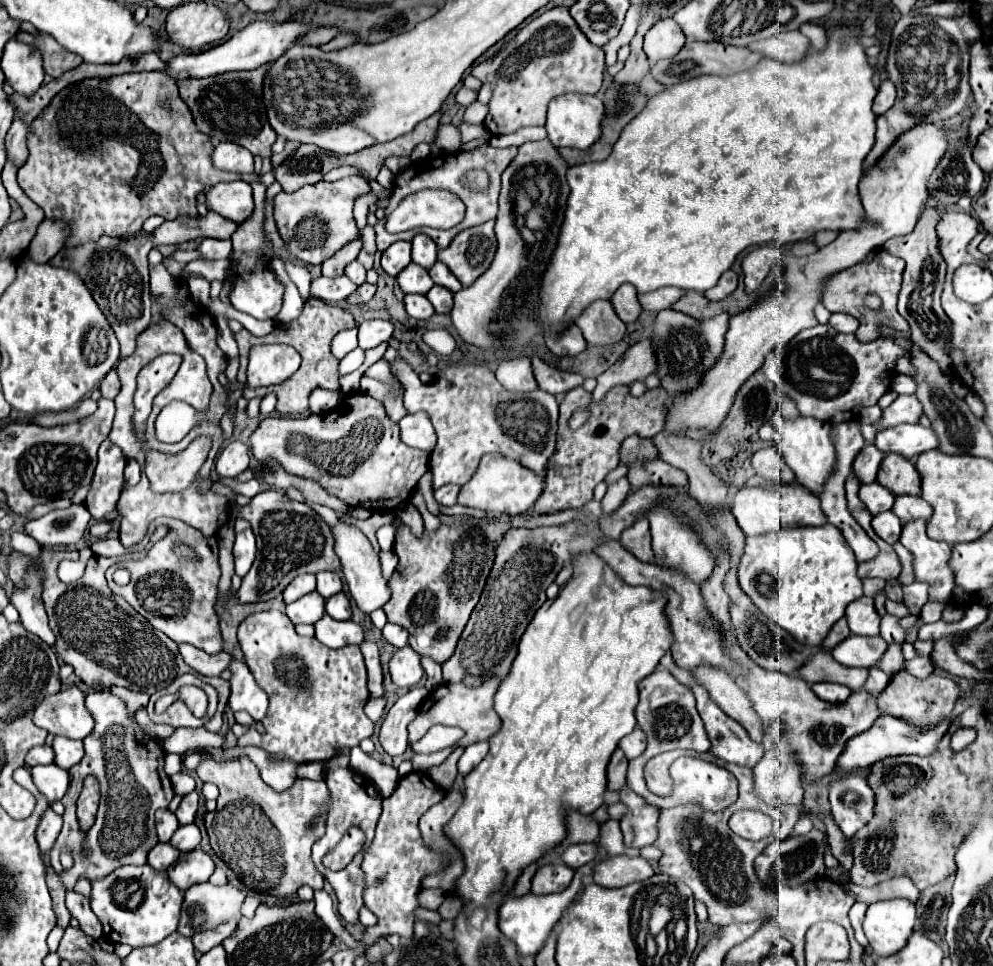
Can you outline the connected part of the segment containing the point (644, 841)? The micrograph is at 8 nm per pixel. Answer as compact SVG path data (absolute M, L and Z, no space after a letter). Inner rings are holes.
M630 787L620 789L620 801L628 807L626 817L620 821L626 847L646 847L658 839L658 817L660 809L646 803L644 797L634 793Z

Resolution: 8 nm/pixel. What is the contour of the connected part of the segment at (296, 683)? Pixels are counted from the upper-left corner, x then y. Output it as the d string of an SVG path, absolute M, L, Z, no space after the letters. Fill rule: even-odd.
M264 611L248 615L238 627L238 641L246 655L246 665L250 667L256 683L266 691L270 699L268 713L262 721L264 733L250 729L238 739L238 747L260 747L276 759L288 759L294 763L308 761L328 761L340 753L340 749L356 747L362 739L372 737L374 723L366 717L364 705L370 697L368 693L368 673L364 665L364 655L358 645L348 645L342 649L330 649L322 645L316 637L300 637L294 631L292 621L280 611Z

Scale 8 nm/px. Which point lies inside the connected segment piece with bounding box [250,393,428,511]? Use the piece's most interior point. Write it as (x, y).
(356, 452)

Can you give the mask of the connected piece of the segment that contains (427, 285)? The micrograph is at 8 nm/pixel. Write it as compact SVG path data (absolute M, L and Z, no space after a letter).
M414 263L406 265L400 273L398 273L398 285L404 293L428 293L434 285L434 281L430 279L428 271L424 267L418 267Z

